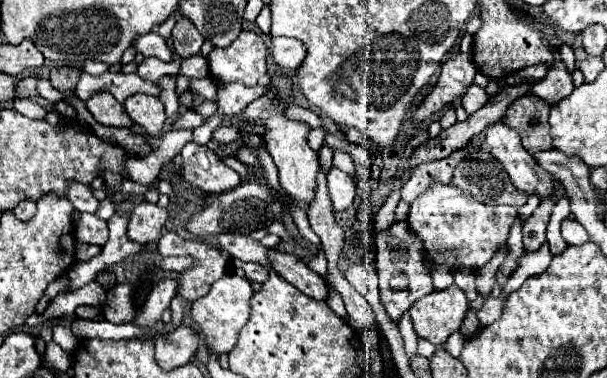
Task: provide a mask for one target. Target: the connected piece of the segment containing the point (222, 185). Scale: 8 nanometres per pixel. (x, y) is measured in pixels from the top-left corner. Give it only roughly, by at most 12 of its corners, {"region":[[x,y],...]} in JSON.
{"region":[[187,142],[181,178],[193,188],[219,194],[241,176],[206,145]]}

